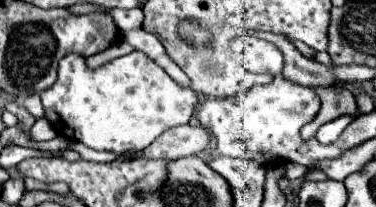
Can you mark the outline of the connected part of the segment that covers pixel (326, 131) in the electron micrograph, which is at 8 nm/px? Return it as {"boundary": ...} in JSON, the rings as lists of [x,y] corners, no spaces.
{"boundary":[[[340,116],[340,118],[332,120],[332,122],[326,122],[324,126],[320,126],[320,130],[316,134],[318,142],[320,144],[332,144],[350,122],[352,122],[352,116]]]}

